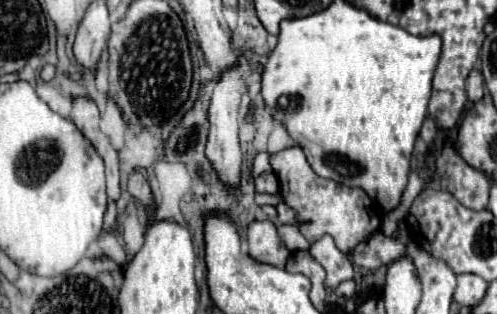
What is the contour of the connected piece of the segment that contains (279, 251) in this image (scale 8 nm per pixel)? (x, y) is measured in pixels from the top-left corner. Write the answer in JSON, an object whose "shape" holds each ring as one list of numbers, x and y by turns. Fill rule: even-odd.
{"shape":[[252,222,248,226,248,246,254,260,276,268,284,268,290,256,286,246,280,242,276,226,272,222]]}

